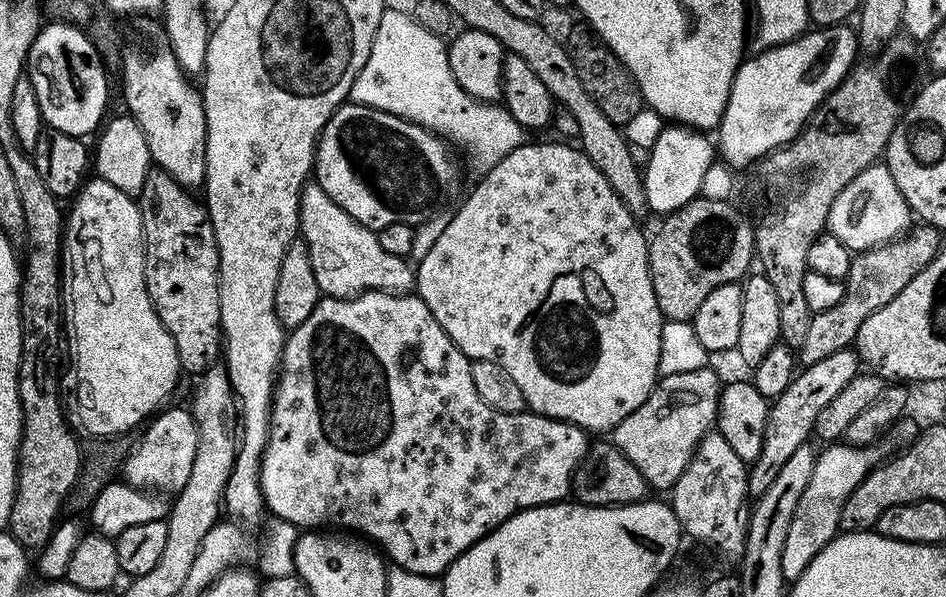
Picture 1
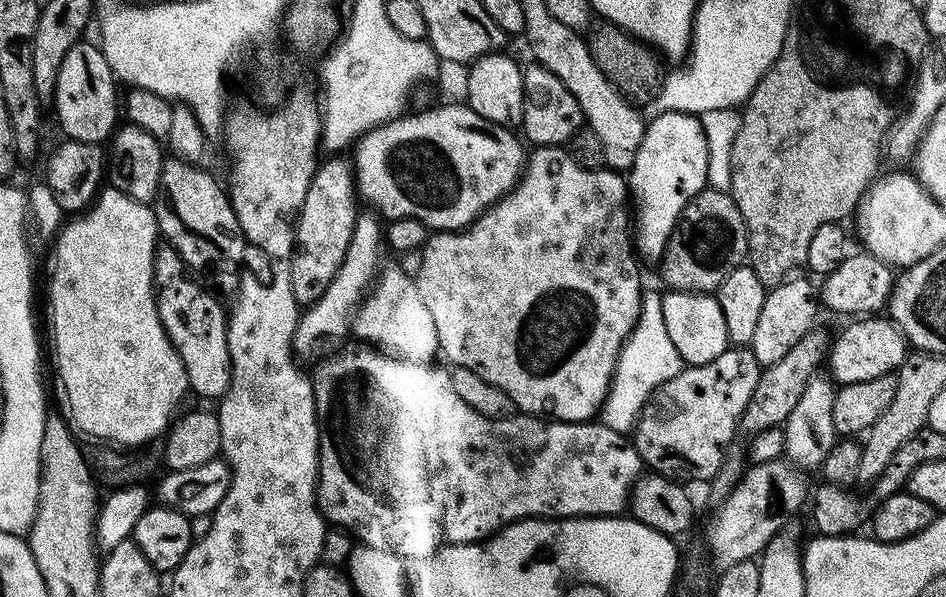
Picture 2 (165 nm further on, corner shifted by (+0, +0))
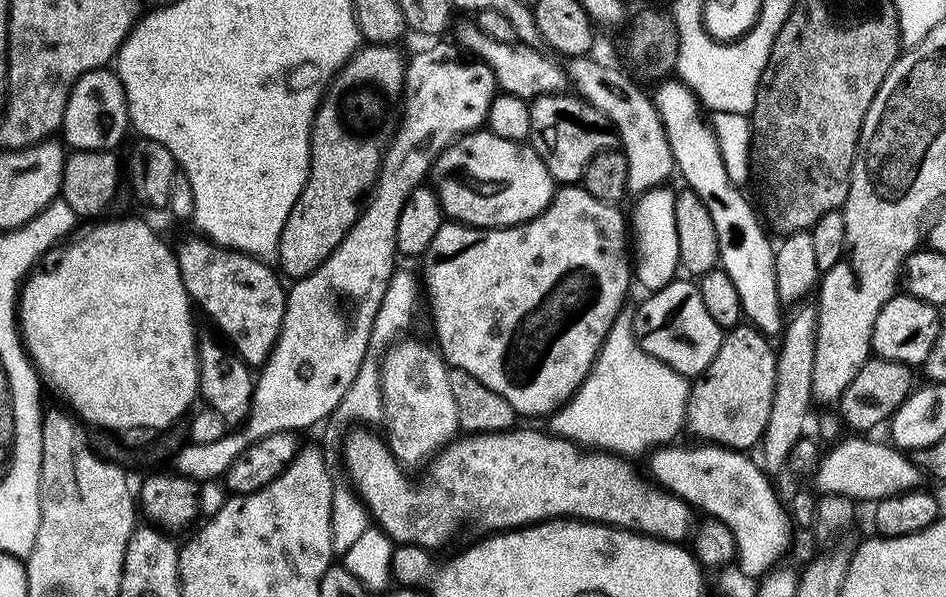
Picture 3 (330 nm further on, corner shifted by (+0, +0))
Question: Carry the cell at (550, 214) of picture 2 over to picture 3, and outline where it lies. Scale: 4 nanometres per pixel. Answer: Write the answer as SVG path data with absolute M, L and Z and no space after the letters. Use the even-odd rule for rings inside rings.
M560 186L557 187L548 211L543 212L536 219L528 221L527 224L511 229L507 233L508 245L504 249L496 248L493 252L488 248L472 248L468 252L468 239L474 236L473 229L455 222L441 224L438 234L434 234L434 242L430 242L426 253L428 265L424 268L424 274L422 272L422 284L425 289L428 287L428 296L432 299L432 318L436 322L437 342L435 341L435 343L445 361L451 367L466 370L466 374L474 374L474 378L478 378L478 382L490 386L490 390L494 390L494 394L502 394L502 398L506 398L506 402L510 402L510 406L521 417L544 415L547 417L563 407L582 386L583 380L588 376L588 372L607 337L607 332L629 299L627 298L628 283L631 285L634 280L634 264L630 259L630 228L626 223L625 213L623 216L619 212L620 210L617 205L607 204L594 198L594 194L590 194L583 186ZM540 255L549 255L548 268L544 268L544 264L540 260L536 260L532 264L532 259Z

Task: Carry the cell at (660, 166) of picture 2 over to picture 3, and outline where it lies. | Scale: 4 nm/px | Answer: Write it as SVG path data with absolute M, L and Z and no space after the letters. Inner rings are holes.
M668 186L653 188L650 192L639 193L636 209L630 212L630 236L634 241L634 280L641 284L645 293L662 290L671 280L677 279L680 267L678 230L674 222L676 192Z

